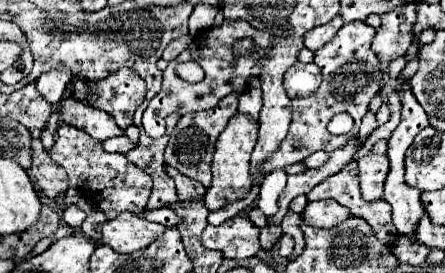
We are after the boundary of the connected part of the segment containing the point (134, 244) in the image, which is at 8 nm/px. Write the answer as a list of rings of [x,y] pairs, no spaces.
[[[123,212],[115,220],[107,220],[99,226],[101,242],[111,246],[119,254],[131,254],[153,244],[167,228],[155,222],[147,222],[137,214]]]

